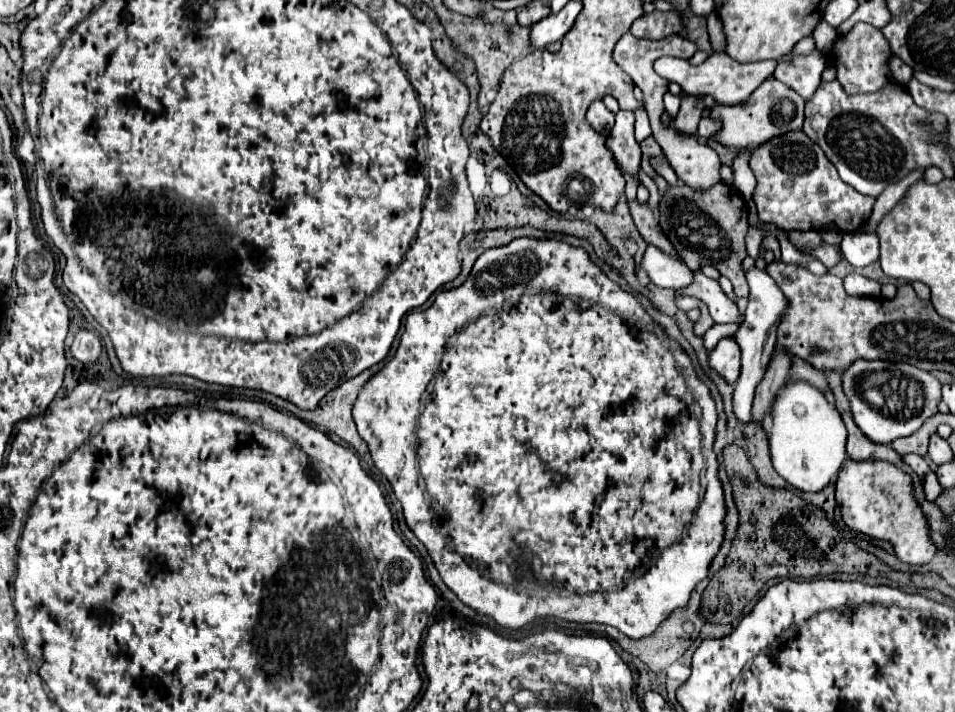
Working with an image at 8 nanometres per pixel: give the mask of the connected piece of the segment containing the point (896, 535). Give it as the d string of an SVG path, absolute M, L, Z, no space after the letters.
M847 456L843 468L837 474L837 482L835 482L835 500L841 508L841 518L843 522L859 534L865 534L869 538L877 538L877 540L885 540L893 546L897 558L909 566L923 566L927 562L931 562L931 558L937 552L937 546L931 540L929 534L929 520L925 518L921 506L917 506L915 496L913 496L913 484L907 478L905 472L901 472L901 468L893 466L891 462L881 462L881 460L853 460L851 456Z

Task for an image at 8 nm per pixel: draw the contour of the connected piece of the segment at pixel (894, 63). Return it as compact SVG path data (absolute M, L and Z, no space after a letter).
M893 56L893 58L889 60L889 66L891 66L891 72L893 72L893 78L895 78L897 82L901 82L903 86L913 78L913 68L907 66L905 62L901 62L897 56Z

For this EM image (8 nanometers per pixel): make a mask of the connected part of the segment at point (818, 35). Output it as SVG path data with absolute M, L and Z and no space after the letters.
M821 20L813 30L813 40L817 42L819 52L827 52L831 48L833 40L837 40L837 32L833 26L829 26L825 20Z

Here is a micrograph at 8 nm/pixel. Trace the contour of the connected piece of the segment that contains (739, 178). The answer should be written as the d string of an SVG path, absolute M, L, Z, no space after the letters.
M741 150L733 162L733 174L735 174L733 188L737 190L737 194L741 194L741 198L745 198L745 202L751 200L751 194L755 190L755 176L747 162L749 162L747 150Z

